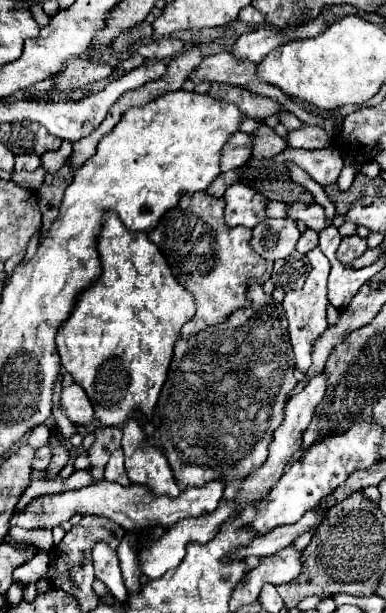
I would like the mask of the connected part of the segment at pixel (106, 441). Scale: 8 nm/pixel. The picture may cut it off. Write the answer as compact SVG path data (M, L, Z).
M100 426L94 430L94 444L88 448L88 460L94 482L104 478L104 464L110 460L112 452L120 448L122 432L118 426Z

